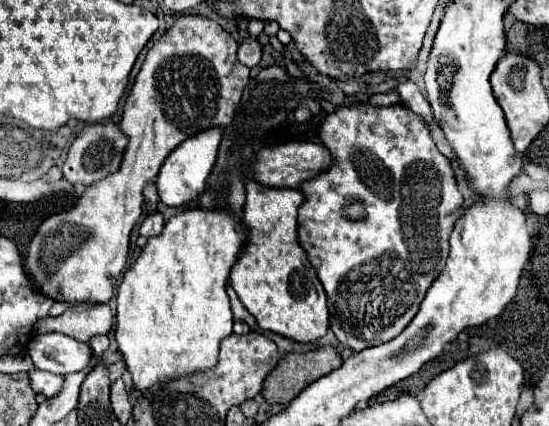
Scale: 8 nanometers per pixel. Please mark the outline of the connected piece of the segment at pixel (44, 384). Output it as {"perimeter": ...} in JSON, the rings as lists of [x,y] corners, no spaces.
{"perimeter":[[[33,370],[33,372],[29,372],[29,384],[37,394],[43,394],[45,398],[51,398],[61,390],[63,378],[57,376],[57,374]]]}

